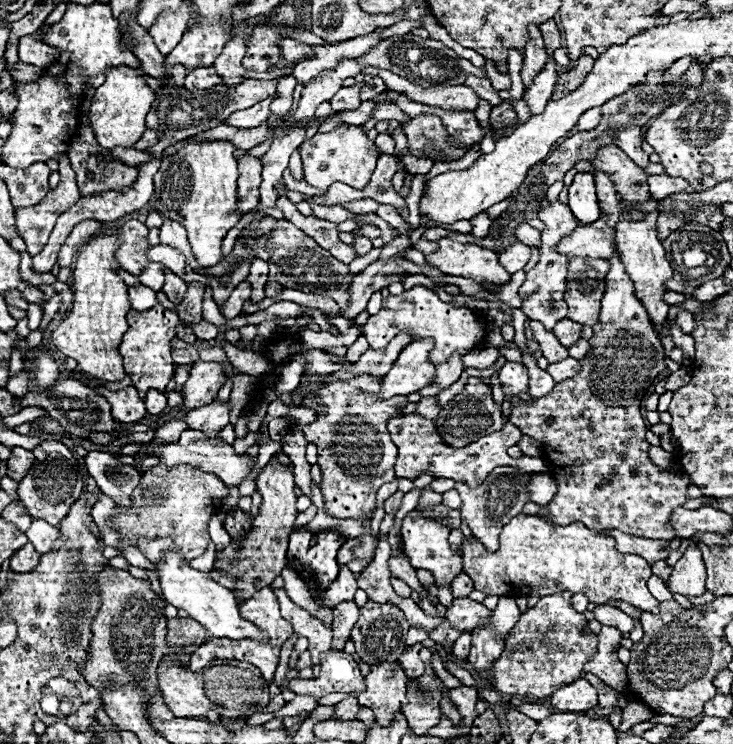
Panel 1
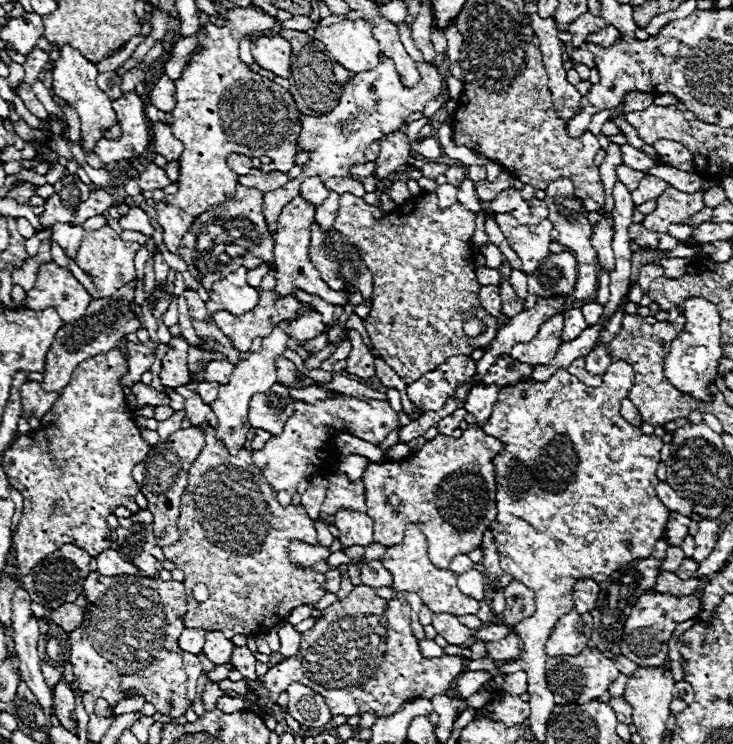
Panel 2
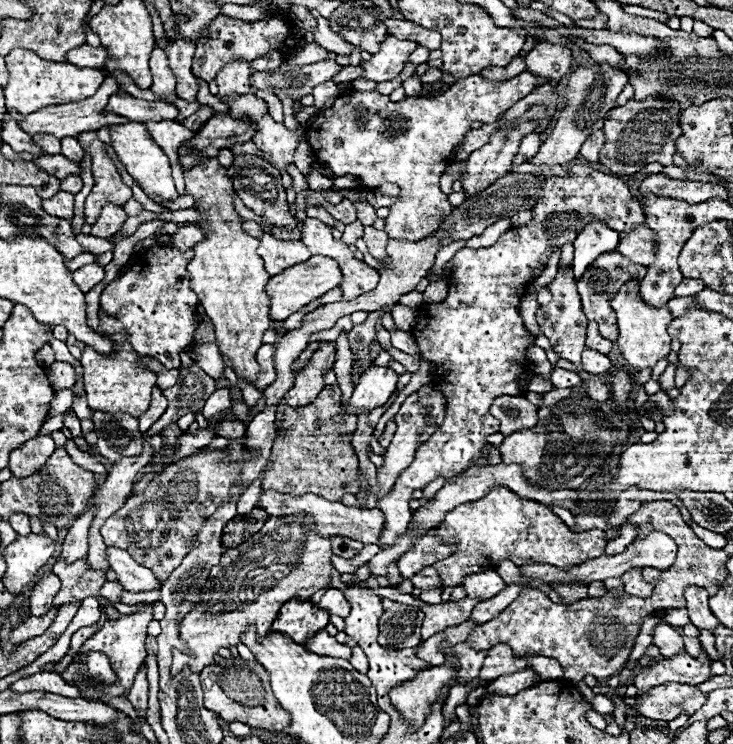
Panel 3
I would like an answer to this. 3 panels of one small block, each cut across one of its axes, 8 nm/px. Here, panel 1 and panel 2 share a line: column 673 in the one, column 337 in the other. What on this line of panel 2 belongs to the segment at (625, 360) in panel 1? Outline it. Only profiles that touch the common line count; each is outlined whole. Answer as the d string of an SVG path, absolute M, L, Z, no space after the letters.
M336 472L328 478L328 494L322 504L322 520L326 522L328 530L334 538L338 538L338 528L334 526L334 516L340 508L354 510L354 512L366 512L368 506L364 502L364 484L362 480L350 480L344 472Z

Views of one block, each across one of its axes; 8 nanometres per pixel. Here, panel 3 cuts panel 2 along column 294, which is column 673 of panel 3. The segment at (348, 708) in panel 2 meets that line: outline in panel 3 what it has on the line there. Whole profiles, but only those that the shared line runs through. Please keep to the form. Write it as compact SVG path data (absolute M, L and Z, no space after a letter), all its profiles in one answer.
M686 652L664 658L652 666L642 668L642 672L634 678L634 686L638 690L650 690L664 682L682 682L682 684L702 684L712 678L710 672L712 658L702 652L700 658L694 658Z

